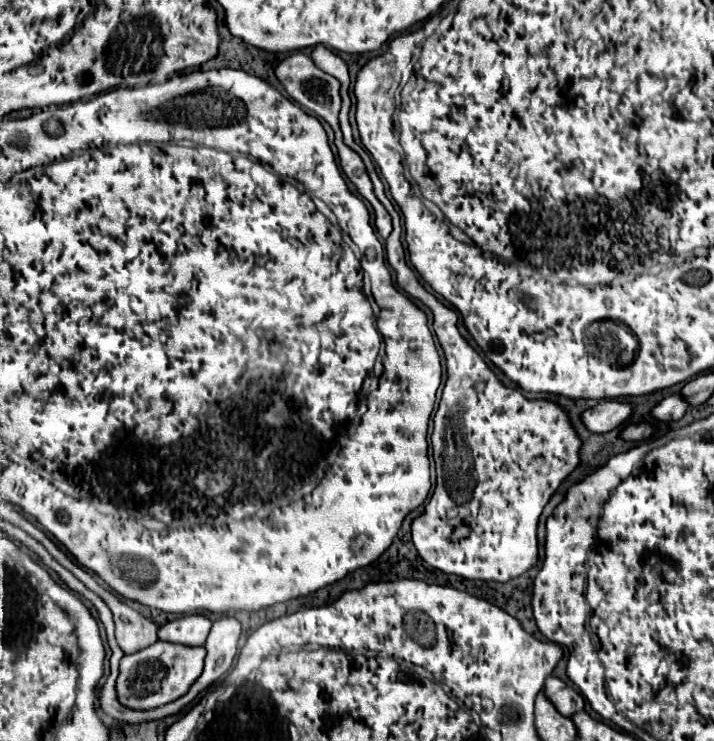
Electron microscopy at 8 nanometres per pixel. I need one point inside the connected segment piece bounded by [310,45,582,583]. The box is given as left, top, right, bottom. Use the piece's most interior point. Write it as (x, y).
(499, 457)

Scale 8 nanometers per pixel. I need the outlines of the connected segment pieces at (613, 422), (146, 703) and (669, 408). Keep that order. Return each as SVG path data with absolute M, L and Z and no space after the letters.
M600 401L594 409L588 409L580 415L582 423L592 433L608 433L620 427L632 413L632 405L622 401Z
M158 641L134 655L126 655L120 661L120 675L116 679L116 699L128 709L148 711L182 697L188 687L200 677L204 667L204 647L184 647Z
M670 395L666 399L662 399L652 411L650 417L654 421L678 421L688 409L688 403L684 403L684 399L680 399L680 395Z

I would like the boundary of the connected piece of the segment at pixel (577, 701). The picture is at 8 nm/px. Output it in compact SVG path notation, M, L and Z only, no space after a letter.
M558 677L546 679L544 695L558 709L558 713L562 713L566 717L584 709L584 699L572 687L568 687L564 681L560 681Z

